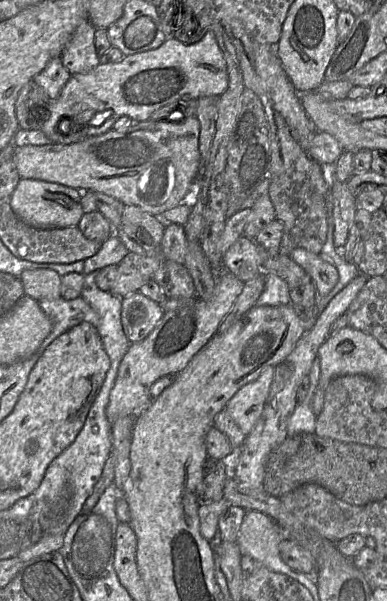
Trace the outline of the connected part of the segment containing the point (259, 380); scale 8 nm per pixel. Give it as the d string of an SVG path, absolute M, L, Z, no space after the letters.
M275 366L265 367L255 380L243 385L223 408L246 436L263 411L274 375Z

